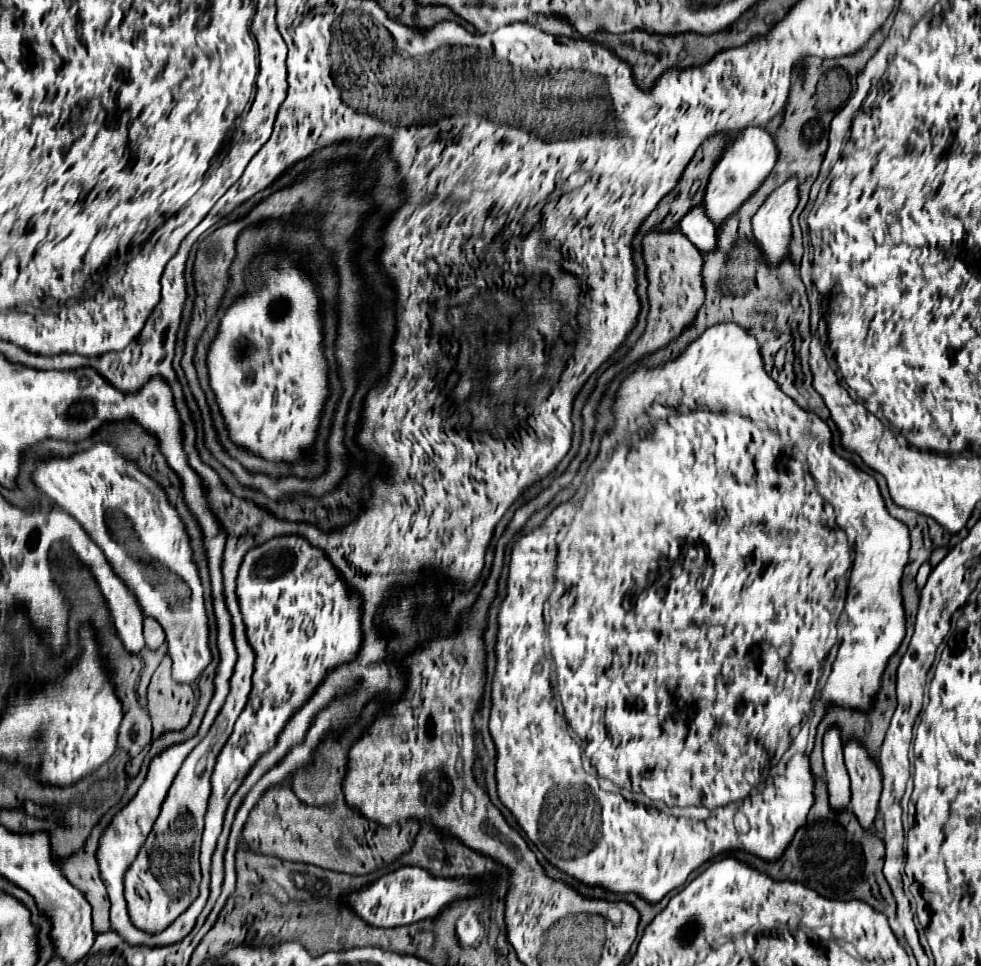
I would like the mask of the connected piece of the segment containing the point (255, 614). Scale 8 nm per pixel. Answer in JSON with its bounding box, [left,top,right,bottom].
[171,536,363,944]

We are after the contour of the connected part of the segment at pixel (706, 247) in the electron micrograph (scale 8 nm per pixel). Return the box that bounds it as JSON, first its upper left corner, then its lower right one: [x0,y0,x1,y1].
[679,208,717,254]

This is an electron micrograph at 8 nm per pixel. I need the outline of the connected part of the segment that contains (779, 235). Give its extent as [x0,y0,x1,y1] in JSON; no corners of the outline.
[751,176,799,270]

